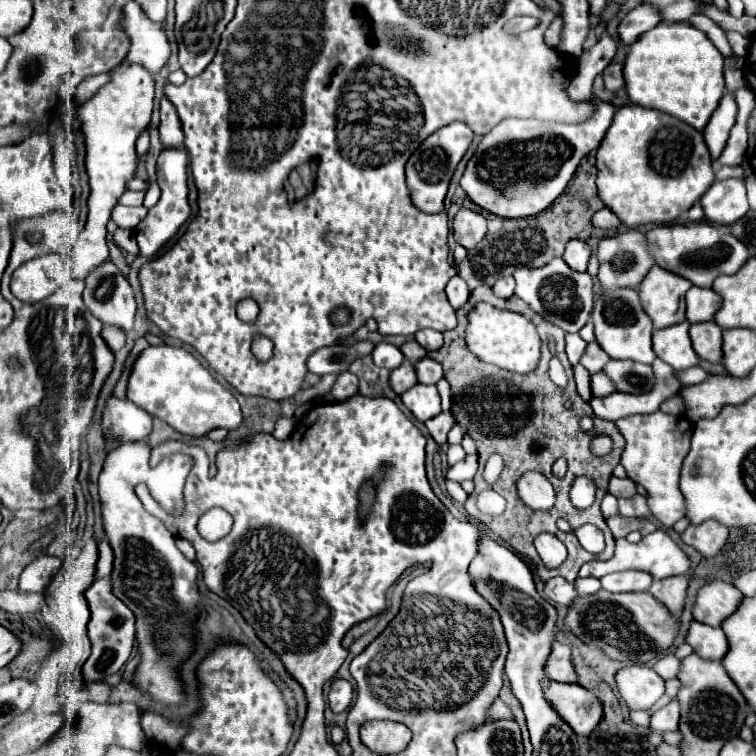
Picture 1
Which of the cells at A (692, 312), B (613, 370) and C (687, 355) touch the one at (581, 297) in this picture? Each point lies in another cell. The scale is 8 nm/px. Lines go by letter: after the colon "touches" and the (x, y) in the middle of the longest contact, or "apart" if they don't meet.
A: apart
B: apart
C: apart

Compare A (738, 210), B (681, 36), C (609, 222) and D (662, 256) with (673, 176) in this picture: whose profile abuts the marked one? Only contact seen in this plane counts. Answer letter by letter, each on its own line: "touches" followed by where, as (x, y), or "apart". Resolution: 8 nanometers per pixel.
A: touches (707, 189)
B: touches (668, 114)
C: touches (613, 212)
D: touches (662, 224)

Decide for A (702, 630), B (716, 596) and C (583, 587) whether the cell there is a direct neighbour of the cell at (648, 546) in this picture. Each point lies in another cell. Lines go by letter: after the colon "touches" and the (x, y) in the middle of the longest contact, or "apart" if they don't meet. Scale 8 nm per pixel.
A: apart
B: apart
C: touches (589, 577)

